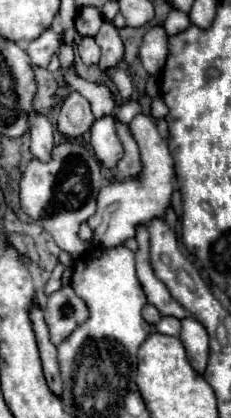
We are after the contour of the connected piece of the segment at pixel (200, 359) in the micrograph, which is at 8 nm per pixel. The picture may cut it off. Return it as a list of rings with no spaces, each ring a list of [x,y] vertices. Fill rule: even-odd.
[[[184,318],[180,340],[186,348],[190,364],[194,366],[196,372],[202,374],[206,370],[206,362],[208,362],[208,334],[206,334],[204,326],[196,318]]]

